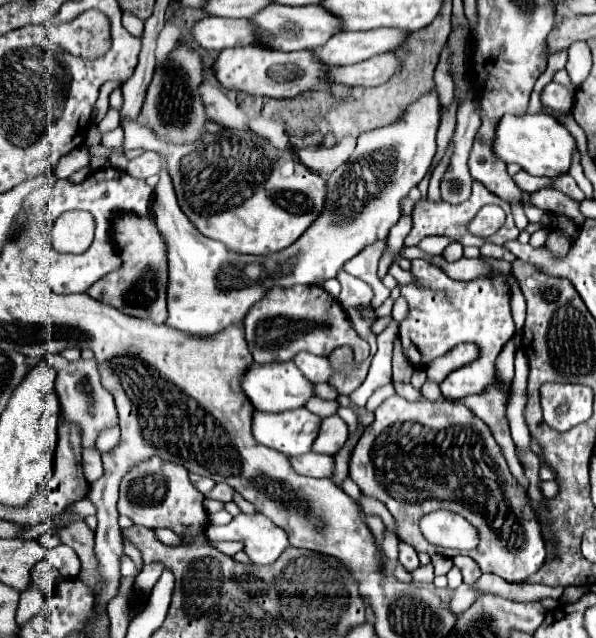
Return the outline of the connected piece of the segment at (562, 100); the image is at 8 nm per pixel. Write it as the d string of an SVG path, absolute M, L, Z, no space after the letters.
M549 82L541 92L541 102L553 110L569 112L573 108L573 92L561 84Z

